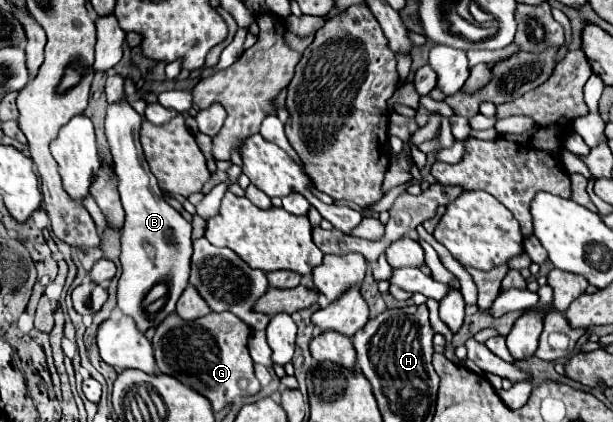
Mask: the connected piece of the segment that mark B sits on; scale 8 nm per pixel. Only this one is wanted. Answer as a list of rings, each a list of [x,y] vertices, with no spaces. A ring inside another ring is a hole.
[[[123,99],[123,103],[113,103],[107,107],[107,121],[105,121],[105,135],[111,147],[115,175],[119,179],[119,195],[125,209],[125,225],[121,233],[121,265],[123,273],[117,285],[117,305],[123,315],[133,317],[137,329],[145,333],[149,327],[157,327],[169,313],[175,311],[175,303],[189,281],[191,271],[191,223],[185,221],[165,199],[157,185],[157,179],[151,175],[149,165],[143,157],[143,149],[139,143],[139,127],[141,115]],[[145,243],[153,245],[155,257],[149,257],[145,251]],[[165,283],[167,285],[167,307],[163,307],[153,321],[147,319],[143,311],[143,299],[151,291],[153,285]]]

